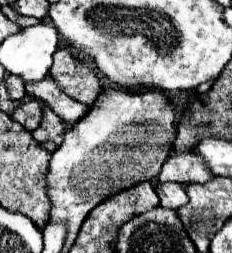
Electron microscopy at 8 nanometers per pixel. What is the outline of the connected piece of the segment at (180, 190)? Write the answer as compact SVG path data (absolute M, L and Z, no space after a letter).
M164 182L164 184L156 184L156 194L160 198L160 206L162 208L172 208L178 210L180 206L184 206L188 202L186 190L182 184L178 182Z

